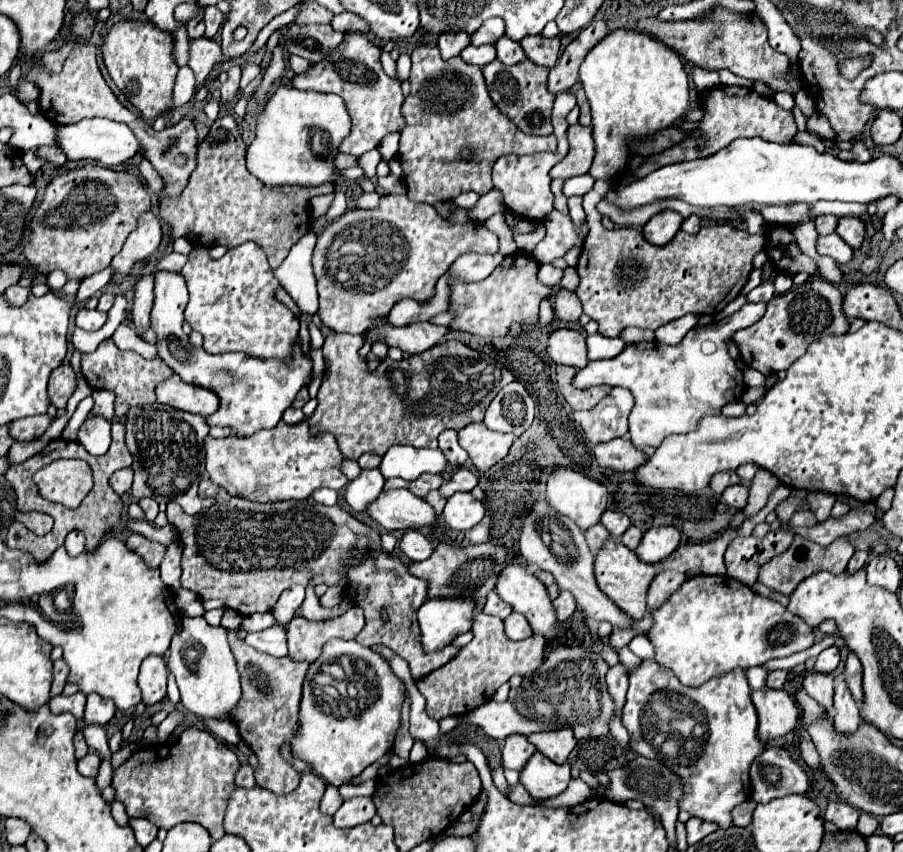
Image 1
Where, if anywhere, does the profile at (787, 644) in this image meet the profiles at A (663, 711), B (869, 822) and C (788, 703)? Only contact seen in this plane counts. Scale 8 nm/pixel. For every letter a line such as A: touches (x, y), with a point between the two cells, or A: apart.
A: touches (697, 685)
B: apart
C: apart

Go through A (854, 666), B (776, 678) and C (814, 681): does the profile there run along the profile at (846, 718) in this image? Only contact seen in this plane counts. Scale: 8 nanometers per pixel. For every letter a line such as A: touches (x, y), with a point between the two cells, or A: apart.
A: touches (849, 690)
B: apart
C: touches (832, 697)

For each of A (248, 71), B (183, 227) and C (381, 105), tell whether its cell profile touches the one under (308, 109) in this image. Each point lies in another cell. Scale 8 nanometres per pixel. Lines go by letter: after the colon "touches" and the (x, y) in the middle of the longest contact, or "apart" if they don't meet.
A: apart
B: touches (276, 186)
C: touches (332, 93)

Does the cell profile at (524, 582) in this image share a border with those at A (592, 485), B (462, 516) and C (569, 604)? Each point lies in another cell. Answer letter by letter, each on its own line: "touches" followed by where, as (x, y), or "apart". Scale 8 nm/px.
A: apart
B: apart
C: touches (554, 611)

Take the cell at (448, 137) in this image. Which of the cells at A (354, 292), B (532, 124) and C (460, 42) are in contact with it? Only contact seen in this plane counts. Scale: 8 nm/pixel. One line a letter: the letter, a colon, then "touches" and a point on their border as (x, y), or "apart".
A: touches (417, 201)
B: touches (506, 115)
C: touches (442, 57)

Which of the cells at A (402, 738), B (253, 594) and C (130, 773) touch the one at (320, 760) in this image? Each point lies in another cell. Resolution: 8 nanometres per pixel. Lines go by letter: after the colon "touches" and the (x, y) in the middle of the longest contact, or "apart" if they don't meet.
A: touches (400, 719)
B: touches (360, 644)
C: apart

